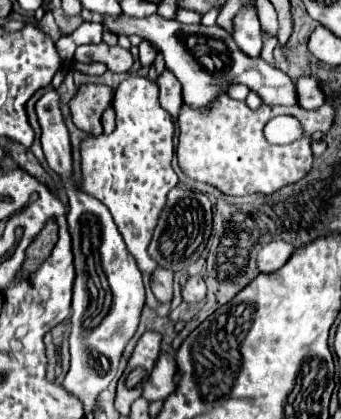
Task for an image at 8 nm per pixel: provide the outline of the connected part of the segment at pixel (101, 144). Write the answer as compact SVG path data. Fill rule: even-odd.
M128 76L116 90L116 130L110 136L84 138L82 156L82 192L98 198L112 214L120 234L126 234L126 246L142 274L152 274L158 264L148 254L148 244L156 220L166 204L168 192L178 184L172 170L174 122L160 106L156 82L144 76Z

